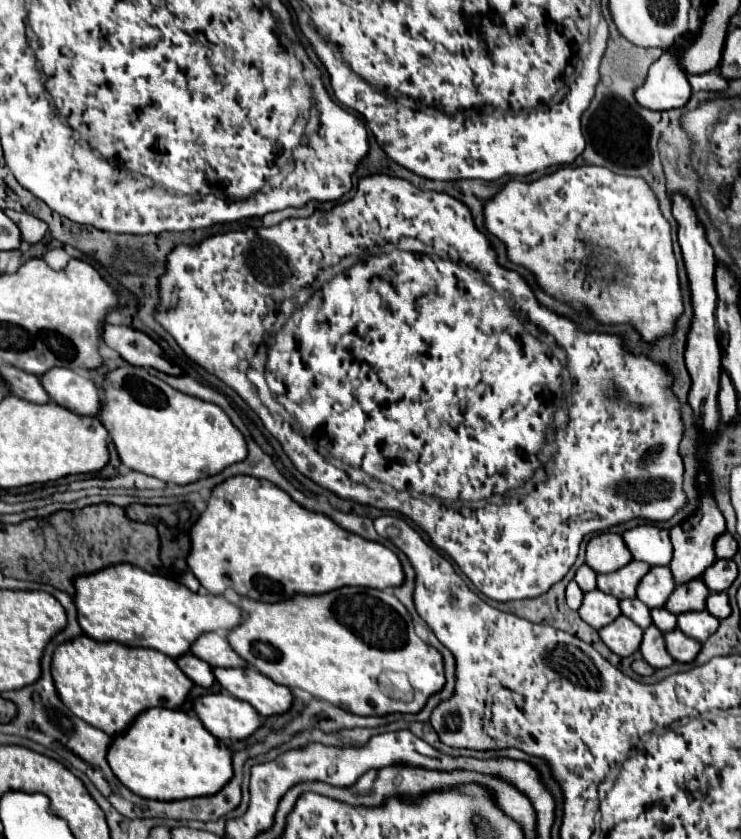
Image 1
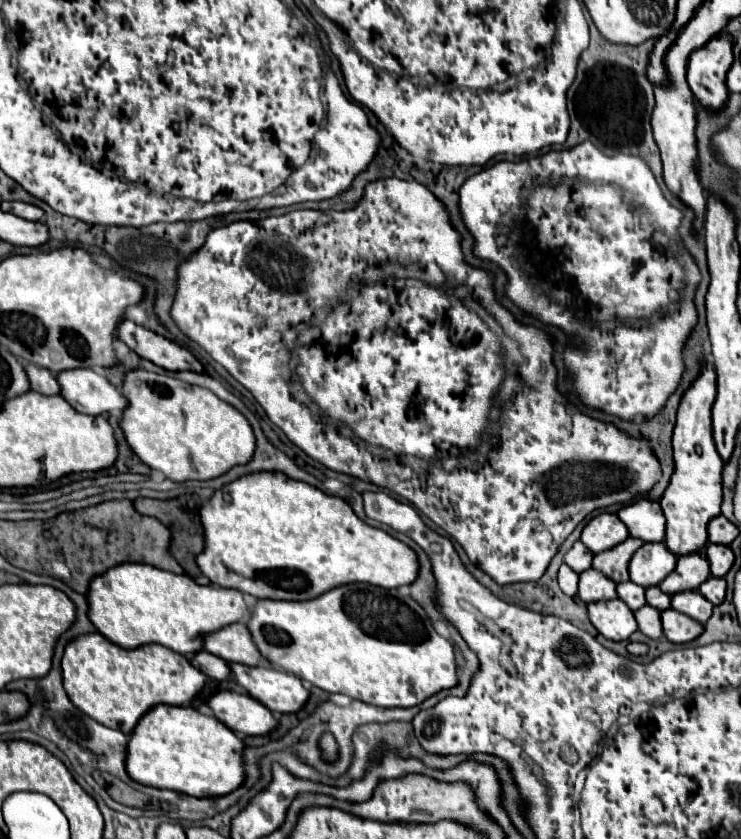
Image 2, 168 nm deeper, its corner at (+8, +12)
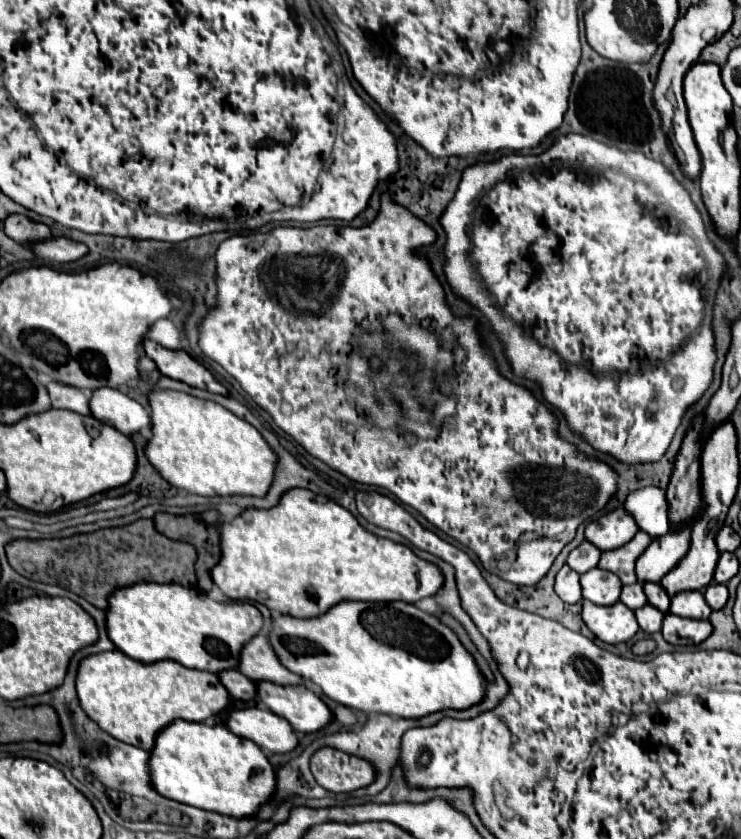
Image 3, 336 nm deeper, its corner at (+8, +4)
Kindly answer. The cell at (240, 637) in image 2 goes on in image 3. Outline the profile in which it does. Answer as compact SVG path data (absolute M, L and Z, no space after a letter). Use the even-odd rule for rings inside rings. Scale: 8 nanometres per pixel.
M263 630L261 636L255 636L249 644L245 644L241 652L239 672L247 678L261 682L273 682L273 684L303 684L303 678L289 672L281 660L277 660L277 654L273 652L273 646L269 644L269 632ZM299 680L299 682L291 682Z

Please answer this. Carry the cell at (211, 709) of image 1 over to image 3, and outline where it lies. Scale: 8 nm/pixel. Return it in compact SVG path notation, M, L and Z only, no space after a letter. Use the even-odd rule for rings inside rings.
M259 706L233 710L229 714L227 726L233 734L253 740L257 746L273 754L287 754L299 744L297 732L285 718L279 718L273 712Z

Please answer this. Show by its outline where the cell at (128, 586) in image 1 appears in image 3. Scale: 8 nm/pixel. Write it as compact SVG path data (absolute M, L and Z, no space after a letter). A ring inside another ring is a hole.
M141 582L129 588L121 588L113 592L107 608L107 634L111 642L137 662L159 662L159 660L175 660L187 668L207 670L219 674L223 670L235 670L239 666L239 656L243 646L263 628L263 614L255 604L249 602L229 602L219 604L211 600L205 592L185 588L181 584L153 584Z

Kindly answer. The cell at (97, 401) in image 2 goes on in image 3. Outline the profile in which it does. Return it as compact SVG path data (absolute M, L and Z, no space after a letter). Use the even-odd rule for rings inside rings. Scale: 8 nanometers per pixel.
M99 388L93 392L89 406L93 418L117 428L127 436L141 432L143 428L151 428L149 412L121 390Z

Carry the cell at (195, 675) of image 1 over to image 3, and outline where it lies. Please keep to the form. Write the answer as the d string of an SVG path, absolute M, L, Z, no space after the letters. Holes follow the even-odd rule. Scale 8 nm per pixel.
M225 670L219 674L223 686L229 690L229 694L237 700L253 700L257 696L257 684L243 676L239 670Z

